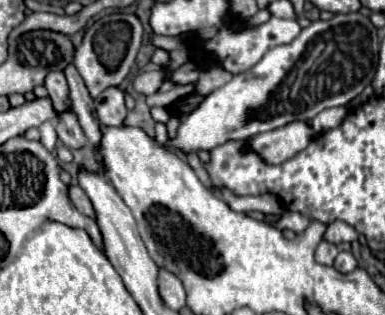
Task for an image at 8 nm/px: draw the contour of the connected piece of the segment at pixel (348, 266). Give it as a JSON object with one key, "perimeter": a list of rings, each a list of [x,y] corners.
{"perimeter":[[[339,252],[333,262],[333,268],[339,272],[353,272],[357,268],[357,260],[351,252]]]}

